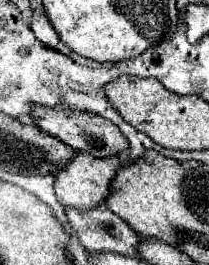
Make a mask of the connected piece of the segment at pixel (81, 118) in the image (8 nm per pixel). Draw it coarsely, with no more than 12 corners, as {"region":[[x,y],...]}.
{"region":[[34,107],[42,131],[94,157],[128,155],[120,129],[92,113]]}

